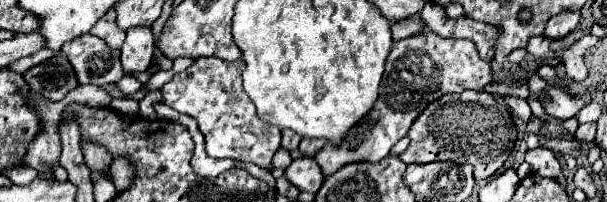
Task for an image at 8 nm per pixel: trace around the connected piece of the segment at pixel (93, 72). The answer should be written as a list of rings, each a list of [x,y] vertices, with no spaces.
[[[84,34],[64,44],[62,54],[72,64],[80,84],[106,86],[124,76],[120,64],[120,50],[112,50],[104,40]]]

